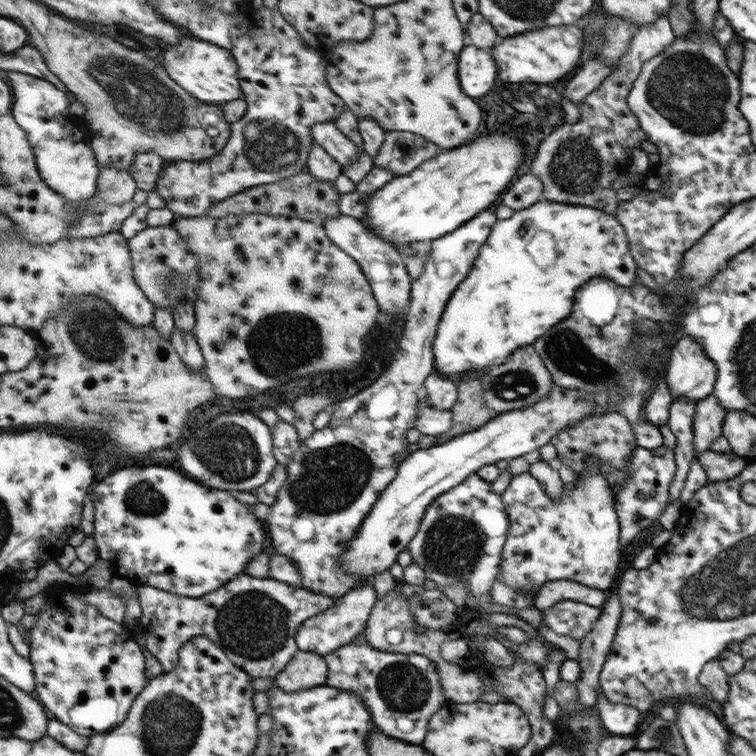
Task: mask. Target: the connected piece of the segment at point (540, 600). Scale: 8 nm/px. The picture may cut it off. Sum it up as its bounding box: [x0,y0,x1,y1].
[534,580,609,611]

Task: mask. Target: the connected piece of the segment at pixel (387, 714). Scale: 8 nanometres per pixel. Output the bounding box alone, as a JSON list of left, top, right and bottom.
[326,633,446,745]

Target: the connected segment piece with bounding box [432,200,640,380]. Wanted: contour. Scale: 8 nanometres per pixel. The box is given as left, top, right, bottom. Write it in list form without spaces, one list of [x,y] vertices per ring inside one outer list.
[[[540,200],[530,208],[523,208],[522,210],[515,211],[508,219],[498,219],[496,224],[491,226],[490,234],[480,247],[478,256],[474,259],[470,272],[453,290],[451,296],[452,300],[448,299],[448,302],[445,304],[434,343],[432,343],[432,352],[435,354],[435,368],[437,373],[451,380],[468,375],[480,376],[482,373],[485,373],[484,370],[488,370],[490,366],[498,366],[498,364],[502,364],[502,362],[507,362],[508,356],[513,354],[518,349],[518,346],[525,347],[532,345],[540,336],[546,335],[546,330],[550,330],[552,326],[556,326],[558,322],[562,322],[564,318],[568,318],[568,316],[572,314],[572,296],[576,294],[576,290],[578,290],[584,282],[588,282],[590,278],[596,278],[596,276],[602,274],[602,276],[606,276],[608,280],[616,282],[618,286],[628,288],[640,282],[638,275],[636,275],[638,267],[639,265],[635,257],[631,255],[630,240],[627,236],[626,229],[620,224],[619,219],[615,215],[608,214],[600,209],[592,208],[588,205],[571,205]]]

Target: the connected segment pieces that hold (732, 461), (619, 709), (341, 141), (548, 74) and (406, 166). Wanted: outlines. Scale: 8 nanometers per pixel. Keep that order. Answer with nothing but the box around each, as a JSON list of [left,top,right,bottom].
[[697,449,747,483],[596,696,640,734],[312,122,360,173],[490,25,584,82],[373,131,440,176]]

